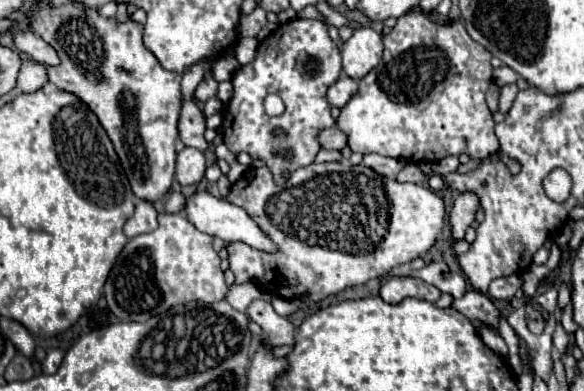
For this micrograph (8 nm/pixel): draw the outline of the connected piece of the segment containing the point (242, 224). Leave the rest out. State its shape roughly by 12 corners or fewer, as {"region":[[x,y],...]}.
{"region":[[208,191],[186,199],[184,215],[224,243],[276,251],[242,207]]}

